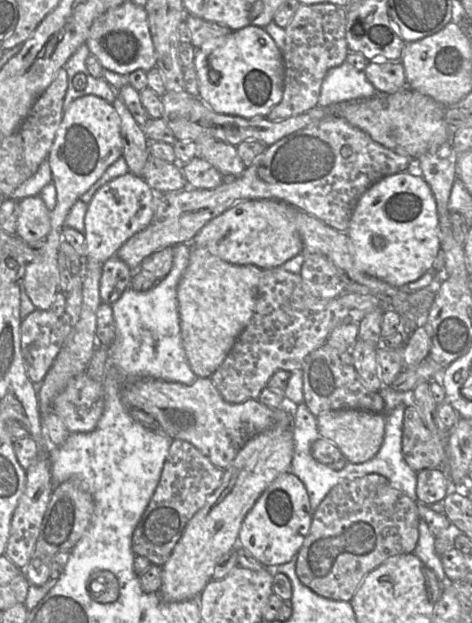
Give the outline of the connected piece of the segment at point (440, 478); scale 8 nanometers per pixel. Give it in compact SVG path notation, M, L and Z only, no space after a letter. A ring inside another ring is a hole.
M423 469L417 472L417 502L432 505L443 501L449 493L449 477L441 469Z

